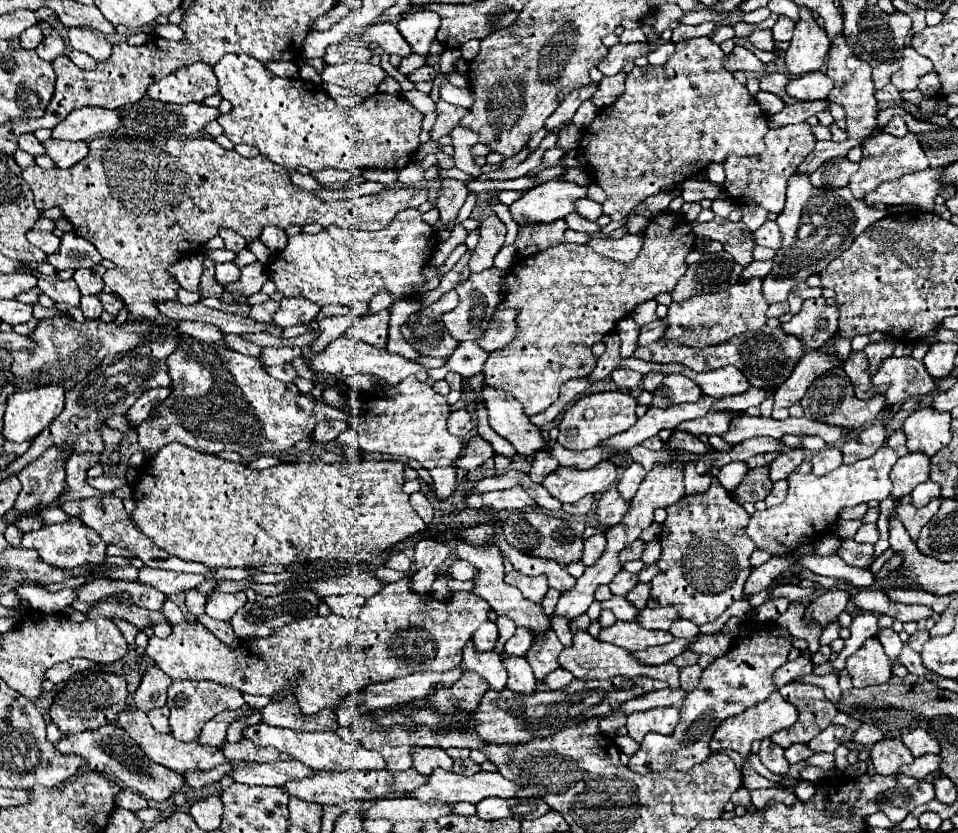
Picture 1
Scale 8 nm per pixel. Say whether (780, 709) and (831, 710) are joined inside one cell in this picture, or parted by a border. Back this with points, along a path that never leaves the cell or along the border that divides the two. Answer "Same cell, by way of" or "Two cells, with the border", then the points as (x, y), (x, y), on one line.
Two cells, with the border (771, 737), (775, 733), (794, 725), (798, 719), (797, 707), (790, 701), (785, 701), (779, 690)

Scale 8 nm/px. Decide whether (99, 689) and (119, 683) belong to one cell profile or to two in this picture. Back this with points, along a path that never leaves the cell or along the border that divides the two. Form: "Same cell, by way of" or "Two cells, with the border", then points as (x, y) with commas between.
Same cell, by way of (103, 676)

